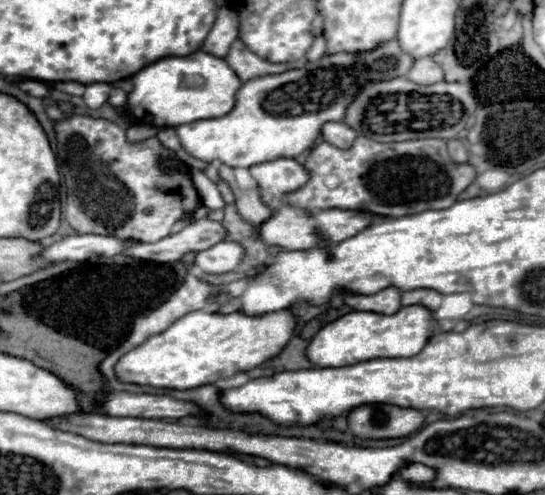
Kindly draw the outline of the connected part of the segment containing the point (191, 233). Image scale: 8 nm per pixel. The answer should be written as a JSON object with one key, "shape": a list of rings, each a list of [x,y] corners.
{"shape":[[[200,219],[192,225],[186,225],[180,233],[164,237],[156,243],[130,243],[126,255],[152,263],[174,263],[188,251],[204,251],[222,239],[226,239],[226,229],[222,223],[212,219]]]}

